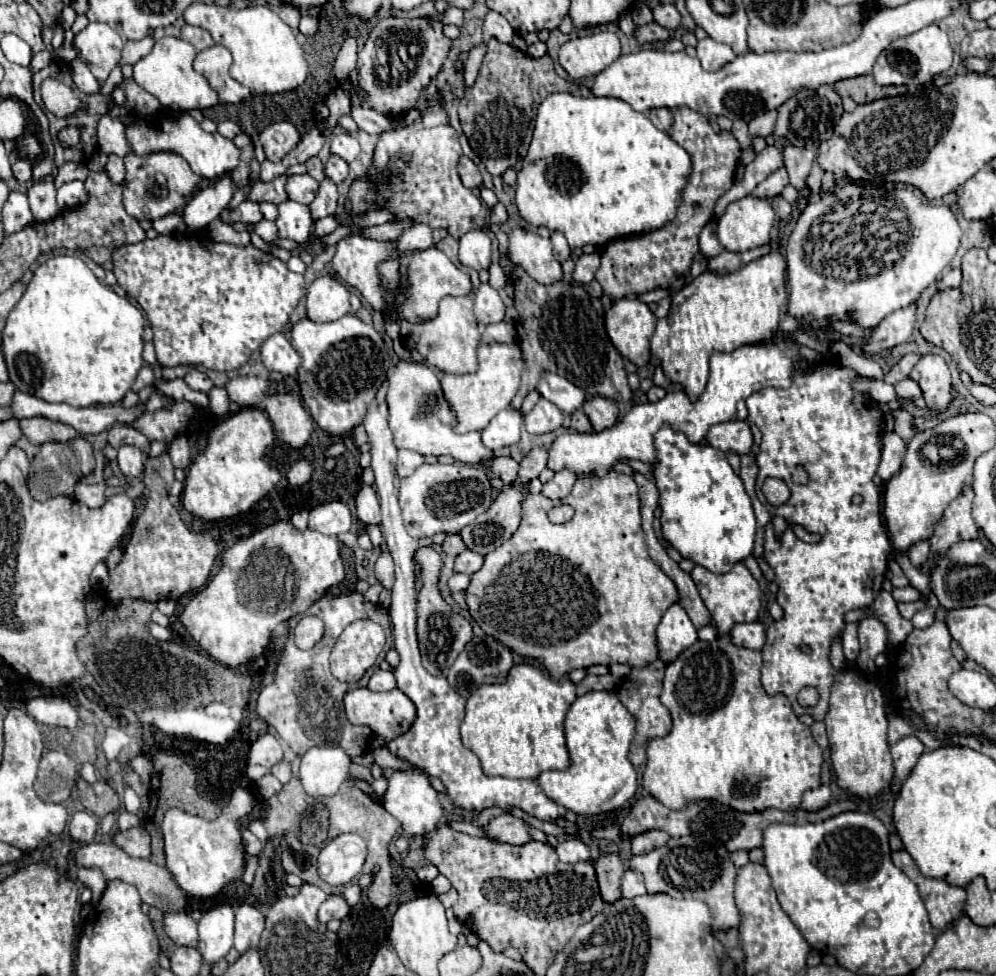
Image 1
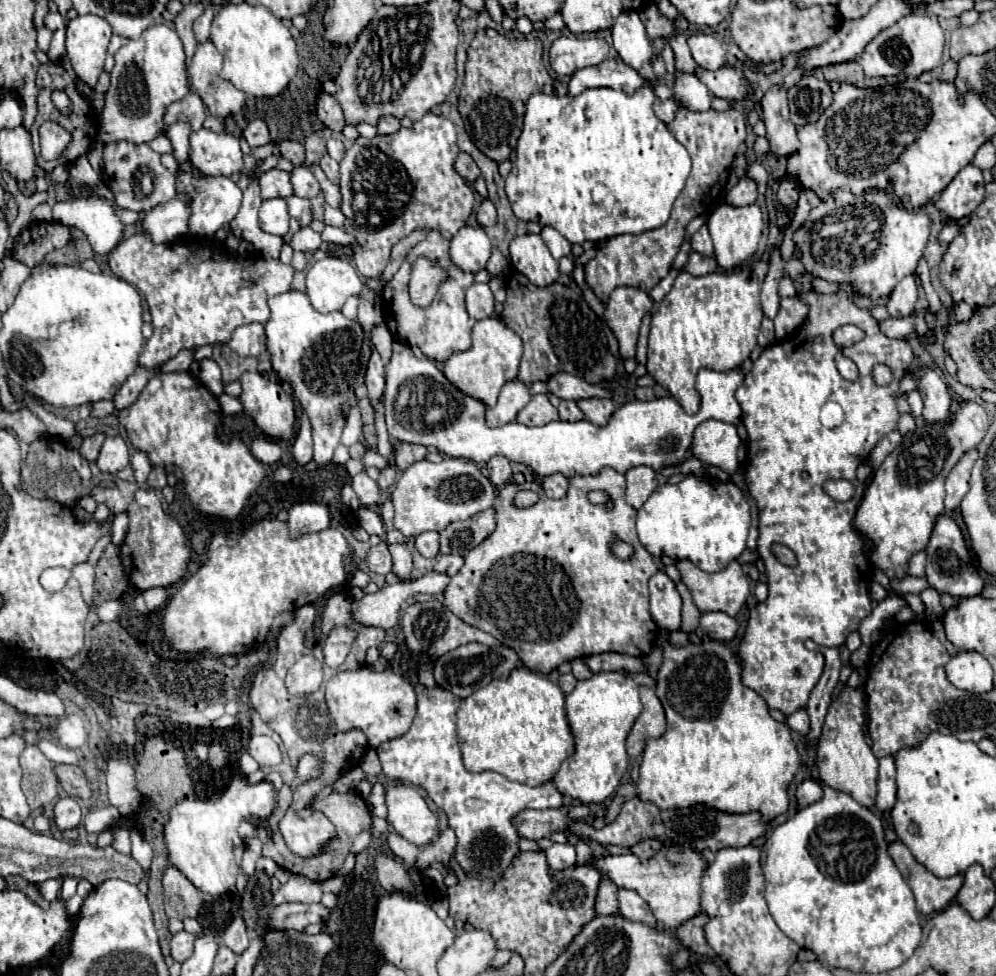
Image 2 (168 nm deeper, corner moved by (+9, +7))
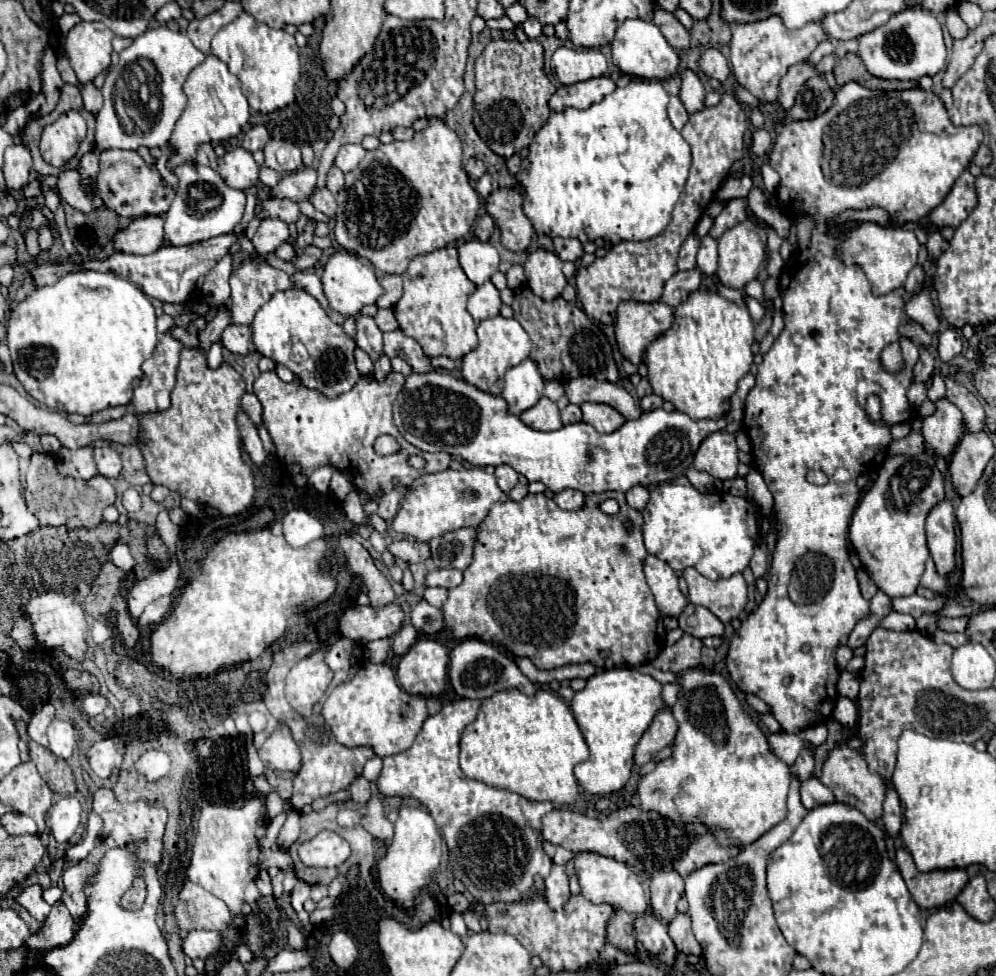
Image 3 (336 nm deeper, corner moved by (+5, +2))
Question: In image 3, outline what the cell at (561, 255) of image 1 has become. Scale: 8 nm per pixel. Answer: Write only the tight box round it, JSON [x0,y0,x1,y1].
[554,237,584,261]

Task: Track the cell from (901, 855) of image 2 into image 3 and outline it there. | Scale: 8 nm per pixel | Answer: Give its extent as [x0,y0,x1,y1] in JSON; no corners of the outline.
[896,849,968,907]

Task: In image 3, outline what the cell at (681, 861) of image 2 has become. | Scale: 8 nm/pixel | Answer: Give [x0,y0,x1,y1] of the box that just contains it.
[574,851,648,915]

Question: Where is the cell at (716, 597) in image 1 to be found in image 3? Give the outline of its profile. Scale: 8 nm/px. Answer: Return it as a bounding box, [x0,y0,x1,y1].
[684,569,748,623]

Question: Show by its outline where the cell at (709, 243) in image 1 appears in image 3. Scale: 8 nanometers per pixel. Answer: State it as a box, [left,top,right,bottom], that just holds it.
[698,237,718,275]

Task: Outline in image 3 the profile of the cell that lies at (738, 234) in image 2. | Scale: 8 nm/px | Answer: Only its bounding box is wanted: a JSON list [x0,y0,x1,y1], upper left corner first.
[718,219,764,289]

